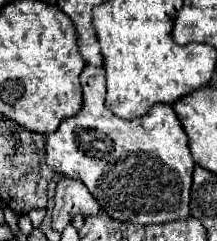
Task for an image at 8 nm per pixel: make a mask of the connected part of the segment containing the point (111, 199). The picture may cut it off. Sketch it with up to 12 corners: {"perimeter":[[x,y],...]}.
{"perimeter":[[104,69],[46,163],[116,221],[190,217],[196,163],[172,105],[118,119]]}

